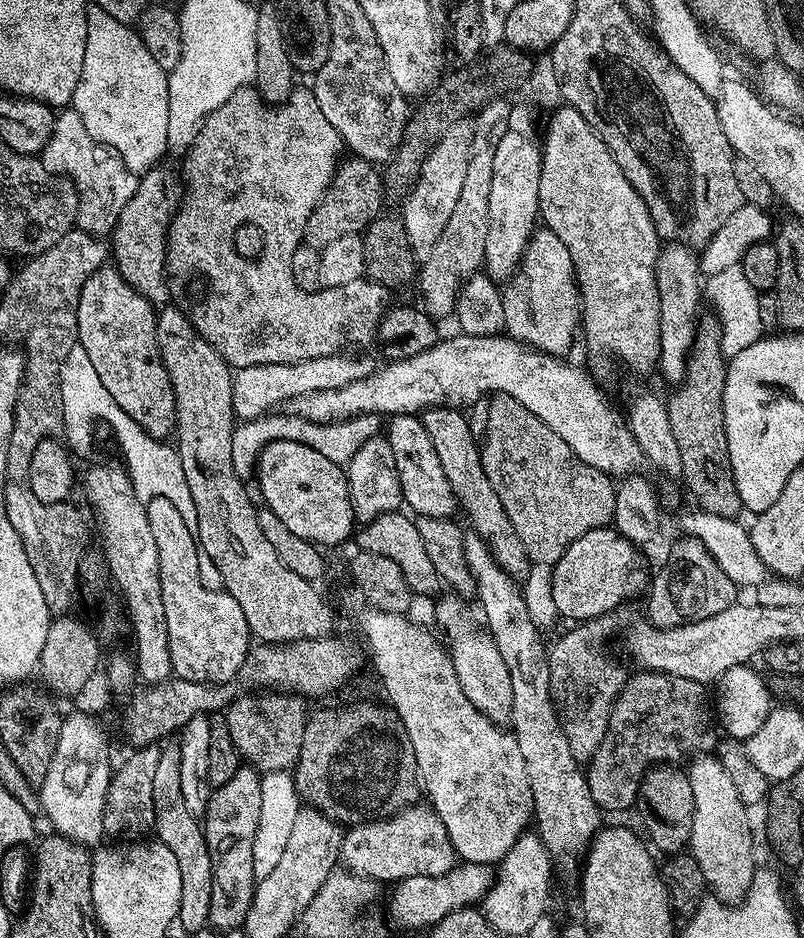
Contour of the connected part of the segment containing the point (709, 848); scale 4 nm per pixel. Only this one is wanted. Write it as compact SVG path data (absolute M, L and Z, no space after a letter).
M716 754L695 757L687 765L686 771L690 778L690 790L694 790L694 826L688 839L690 854L698 862L711 895L729 906L739 905L758 871L756 860L752 857L749 809L739 797L730 775Z

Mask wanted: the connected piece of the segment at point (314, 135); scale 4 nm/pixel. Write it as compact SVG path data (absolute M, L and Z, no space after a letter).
M242 87L222 106L218 106L213 113L205 117L198 128L192 145L189 146L188 153L182 161L184 193L168 230L167 277L175 295L177 297L180 295L179 303L188 313L192 325L210 342L210 346L214 346L214 350L218 350L218 354L222 354L222 358L233 369L239 370L259 364L306 362L310 358L324 358L345 350L360 350L363 349L360 348L363 344L368 344L371 340L373 343L377 339L380 319L390 307L389 289L376 284L369 278L361 278L347 282L346 285L324 286L319 292L307 292L296 285L294 276L288 276L288 256L284 256L284 248L276 248L276 244L272 244L272 232L296 232L296 228L300 228L300 224L306 224L304 216L310 218L317 202L323 198L324 191L336 177L336 170L344 151L344 140L338 134L338 130L334 130L334 126L330 126L326 114L322 114L322 106L318 106L315 94L307 87L297 87L279 106L264 103L255 87Z

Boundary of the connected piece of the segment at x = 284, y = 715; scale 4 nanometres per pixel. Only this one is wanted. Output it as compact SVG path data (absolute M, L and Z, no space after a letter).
M264 690L259 694L246 692L236 697L225 711L227 729L230 730L231 741L238 749L241 759L257 772L288 772L295 769L302 750L302 734L308 724L310 708L307 708L305 697L279 690Z

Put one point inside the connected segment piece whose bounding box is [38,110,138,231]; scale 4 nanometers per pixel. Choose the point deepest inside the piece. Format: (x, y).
(104, 183)

